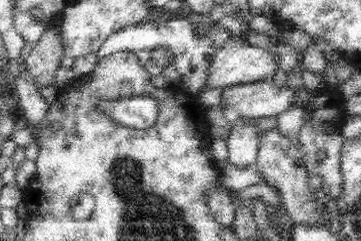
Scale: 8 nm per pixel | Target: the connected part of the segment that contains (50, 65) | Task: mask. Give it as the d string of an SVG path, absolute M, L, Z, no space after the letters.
M51 24L41 40L33 46L25 70L27 74L33 78L33 82L37 84L37 88L47 88L55 84L57 78L57 70L61 68L61 60L63 60L63 44L61 44L61 36L59 30L55 28L55 24Z

